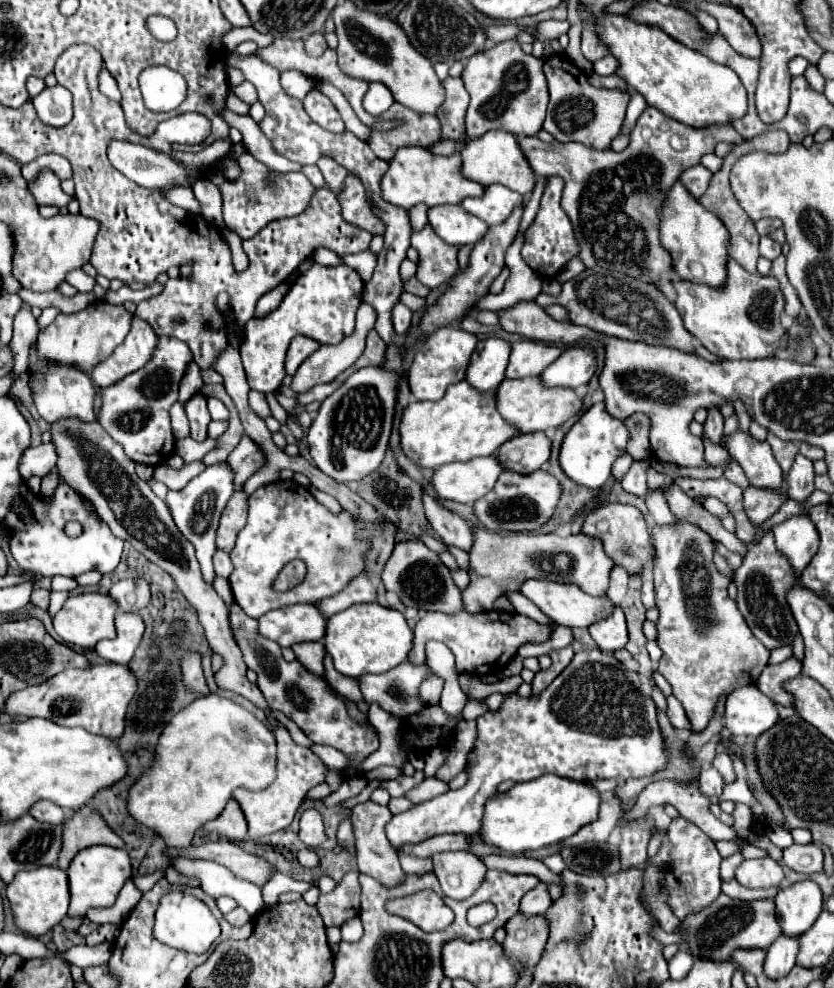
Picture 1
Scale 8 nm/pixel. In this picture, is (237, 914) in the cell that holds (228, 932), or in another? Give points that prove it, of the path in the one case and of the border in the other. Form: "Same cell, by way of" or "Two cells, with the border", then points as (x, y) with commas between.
Two cells, with the border (225, 917), (226, 921), (234, 927), (243, 927), (251, 918)

